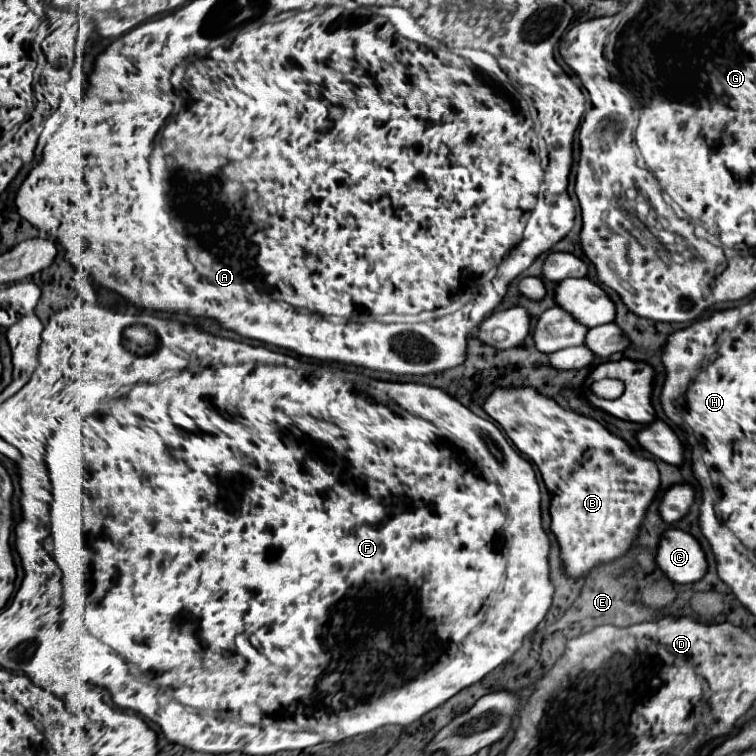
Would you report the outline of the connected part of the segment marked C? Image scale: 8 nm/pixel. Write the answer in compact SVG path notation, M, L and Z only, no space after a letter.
M681 529L663 531L655 563L673 583L695 583L707 571L707 559L699 541Z

